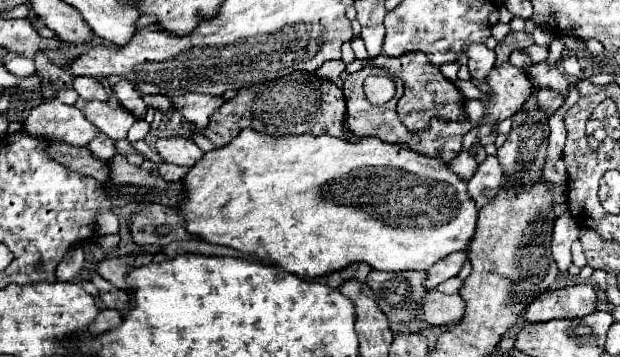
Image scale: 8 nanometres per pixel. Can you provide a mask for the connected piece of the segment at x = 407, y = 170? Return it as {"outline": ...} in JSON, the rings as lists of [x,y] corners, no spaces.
{"outline":[[[246,128],[230,144],[216,148],[212,152],[206,152],[204,158],[200,162],[196,162],[182,180],[184,180],[184,188],[186,188],[186,200],[182,202],[180,212],[186,218],[186,230],[190,234],[194,234],[210,244],[222,244],[222,246],[230,246],[230,248],[246,252],[246,254],[256,254],[262,258],[264,264],[276,264],[282,270],[292,272],[296,276],[304,276],[304,278],[318,278],[324,274],[332,274],[332,272],[342,270],[342,268],[356,264],[356,262],[364,262],[372,270],[380,270],[380,272],[400,272],[400,270],[426,272],[440,258],[444,258],[452,252],[462,252],[468,248],[468,244],[474,236],[476,218],[478,218],[476,202],[468,196],[466,180],[458,178],[458,174],[454,174],[448,168],[448,164],[440,158],[440,154],[436,158],[432,158],[426,154],[418,154],[406,146],[400,146],[400,144],[382,142],[380,138],[374,138],[374,136],[344,140],[344,138],[334,138],[334,136],[326,136],[326,134],[322,134],[322,136],[312,136],[312,134],[298,134],[296,136],[294,134],[294,136],[276,138],[276,136],[258,134],[250,128]]]}

